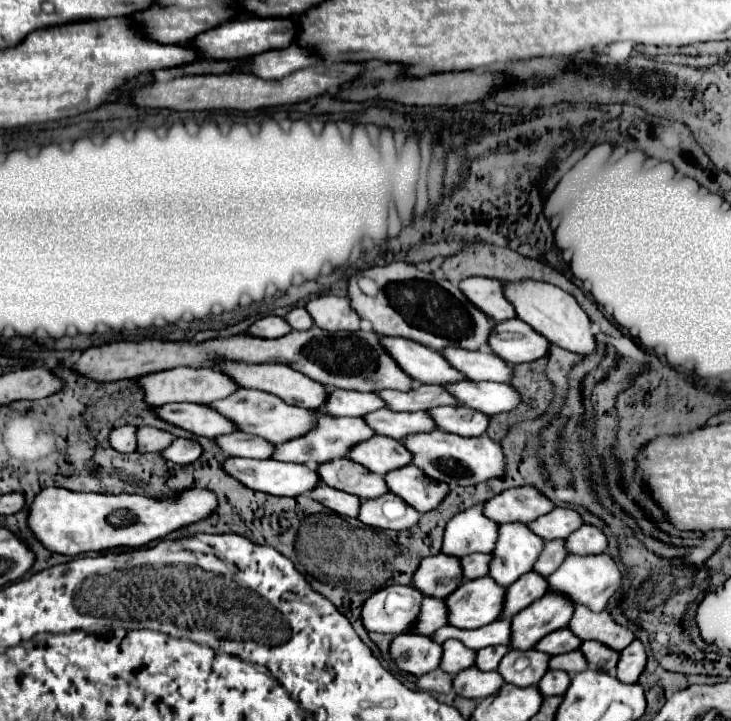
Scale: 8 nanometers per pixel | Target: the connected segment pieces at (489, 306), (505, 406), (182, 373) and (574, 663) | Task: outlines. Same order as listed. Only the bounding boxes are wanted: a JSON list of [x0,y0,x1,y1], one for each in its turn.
[[457,277,515,321],[443,381,519,415],[137,367,235,405],[549,651,587,675]]

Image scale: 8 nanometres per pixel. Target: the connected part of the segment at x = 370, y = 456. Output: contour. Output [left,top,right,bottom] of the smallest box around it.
[347,435,411,475]

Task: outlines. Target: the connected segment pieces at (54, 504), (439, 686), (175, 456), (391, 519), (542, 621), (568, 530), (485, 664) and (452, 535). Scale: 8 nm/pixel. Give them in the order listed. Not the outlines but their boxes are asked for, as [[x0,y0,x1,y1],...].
[[27,487,215,557],[417,669,451,693],[159,439,201,465],[357,493,419,531],[511,593,573,649],[527,509,583,541],[475,645,509,671],[441,505,499,559]]

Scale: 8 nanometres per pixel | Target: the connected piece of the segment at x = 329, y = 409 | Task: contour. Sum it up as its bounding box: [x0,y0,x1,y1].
[323,389,385,417]

